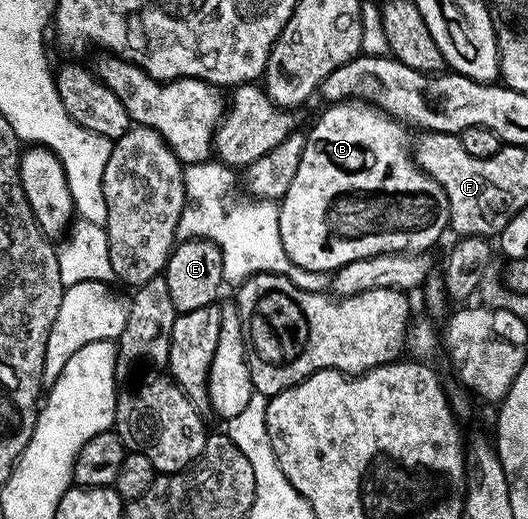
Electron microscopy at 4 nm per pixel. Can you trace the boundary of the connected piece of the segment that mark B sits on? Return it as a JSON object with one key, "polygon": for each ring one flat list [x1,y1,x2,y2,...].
{"polygon":[[356,99,344,103,333,103,329,110,313,125,313,130,308,130,303,155,299,159,299,171,295,171,295,179,291,187,287,187,284,197,279,202,279,239,283,239,283,251,299,267,303,267,312,273,332,274,343,268,347,263,355,263,359,259,368,257,380,257,382,253,404,253,412,255,432,250,432,245,440,239,449,229,449,204,447,195,435,179,431,179,423,172,413,159,411,152,410,130,402,122,393,120,387,113]]}

